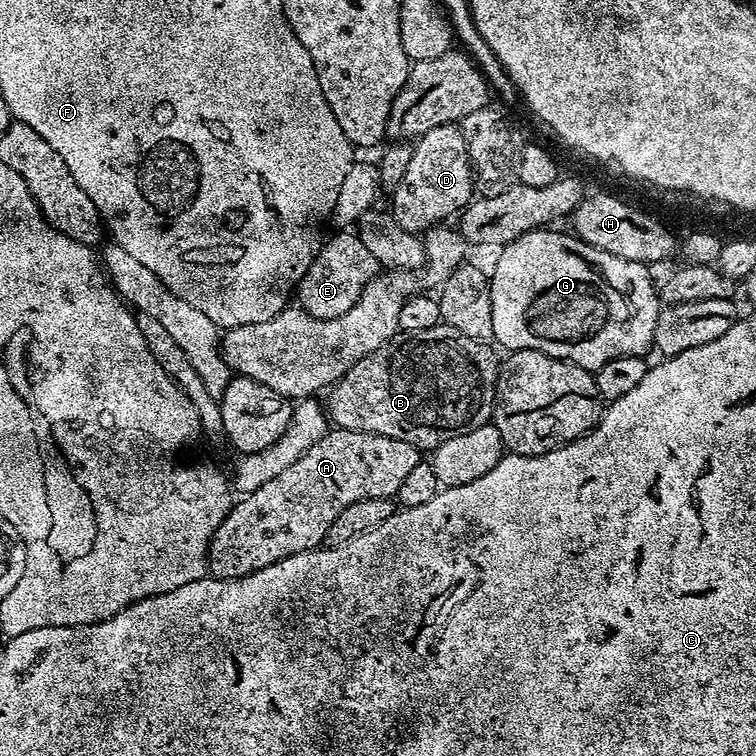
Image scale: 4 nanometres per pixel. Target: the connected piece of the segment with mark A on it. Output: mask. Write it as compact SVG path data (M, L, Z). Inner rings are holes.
M333 427L282 474L233 503L208 543L209 573L218 580L243 578L282 558L321 547L330 522L346 506L362 502L362 498L395 497L402 478L421 462L421 449L410 442Z

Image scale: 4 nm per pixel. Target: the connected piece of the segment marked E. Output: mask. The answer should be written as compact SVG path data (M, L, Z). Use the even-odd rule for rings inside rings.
M340 230L328 241L319 245L313 255L312 264L306 270L299 284L294 289L294 296L299 307L314 318L338 318L358 302L362 290L372 279L378 265L375 258L362 246L360 237L352 230Z

